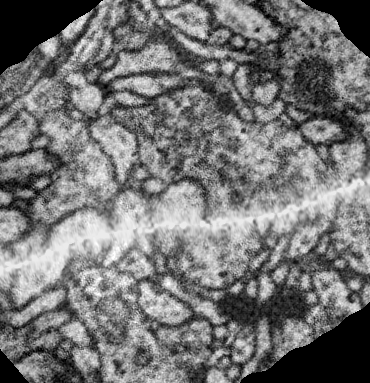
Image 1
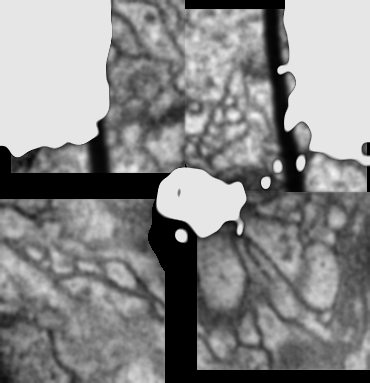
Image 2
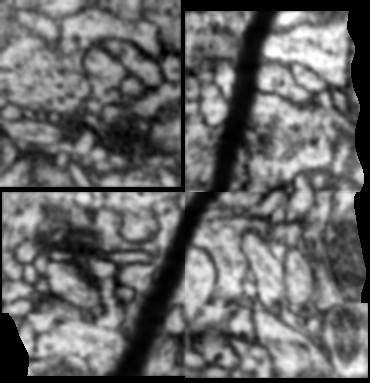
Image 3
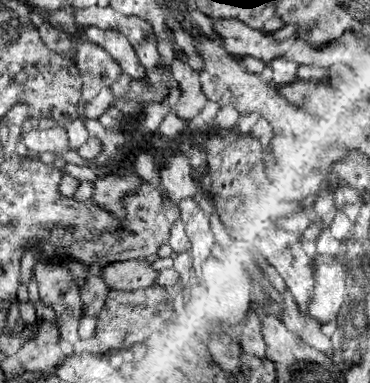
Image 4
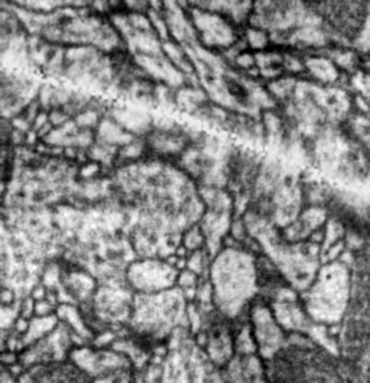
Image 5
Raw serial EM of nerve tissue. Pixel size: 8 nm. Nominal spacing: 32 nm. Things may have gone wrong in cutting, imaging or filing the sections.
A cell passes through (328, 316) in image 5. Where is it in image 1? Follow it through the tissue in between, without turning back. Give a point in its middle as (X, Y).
(16, 137)

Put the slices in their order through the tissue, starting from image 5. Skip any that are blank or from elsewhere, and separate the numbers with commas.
5, 2, 4, 3, 1

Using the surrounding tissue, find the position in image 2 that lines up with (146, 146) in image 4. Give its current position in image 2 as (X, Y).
(138, 116)

